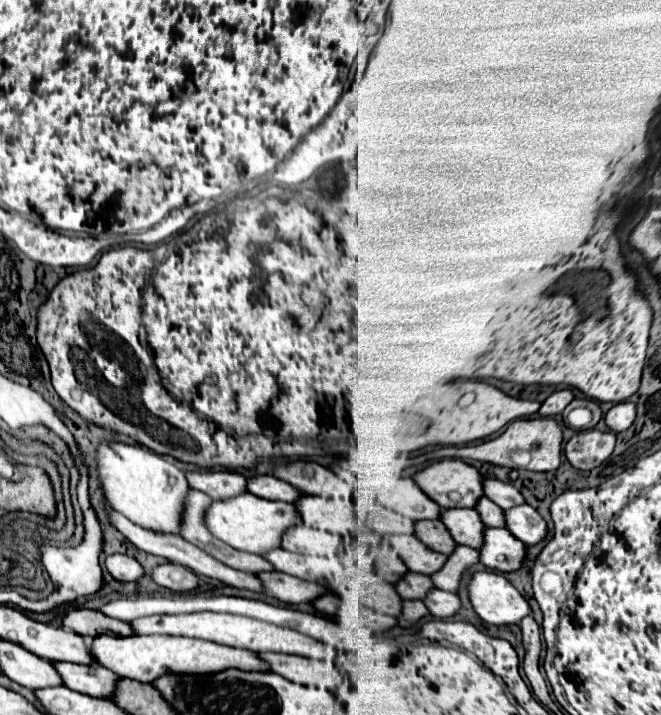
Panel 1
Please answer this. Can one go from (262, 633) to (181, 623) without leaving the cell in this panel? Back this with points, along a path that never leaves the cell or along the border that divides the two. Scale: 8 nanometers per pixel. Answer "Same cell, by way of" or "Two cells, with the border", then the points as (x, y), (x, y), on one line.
Same cell, by way of (223, 627)

